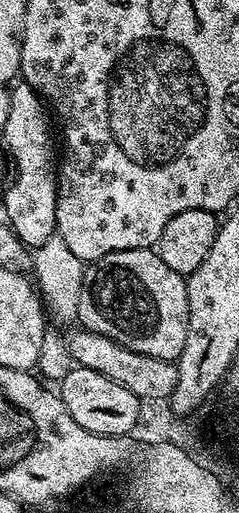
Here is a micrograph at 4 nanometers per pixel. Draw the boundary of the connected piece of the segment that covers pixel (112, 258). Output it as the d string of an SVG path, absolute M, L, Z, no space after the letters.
M128 249L103 255L103 259L90 264L85 270L83 287L79 291L77 321L92 333L107 335L107 339L131 351L139 351L155 359L176 362L187 339L189 308L185 283L186 278L180 273L171 271L171 267L167 267L167 263L163 263L161 256L153 249Z

